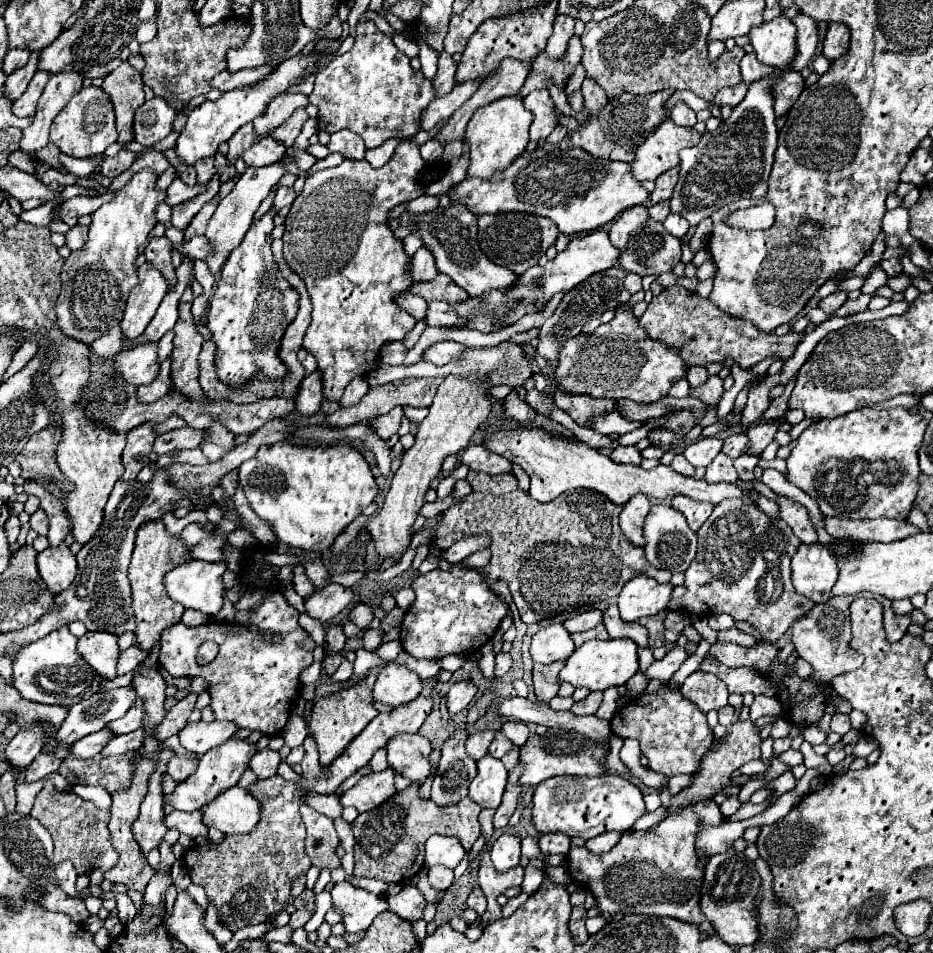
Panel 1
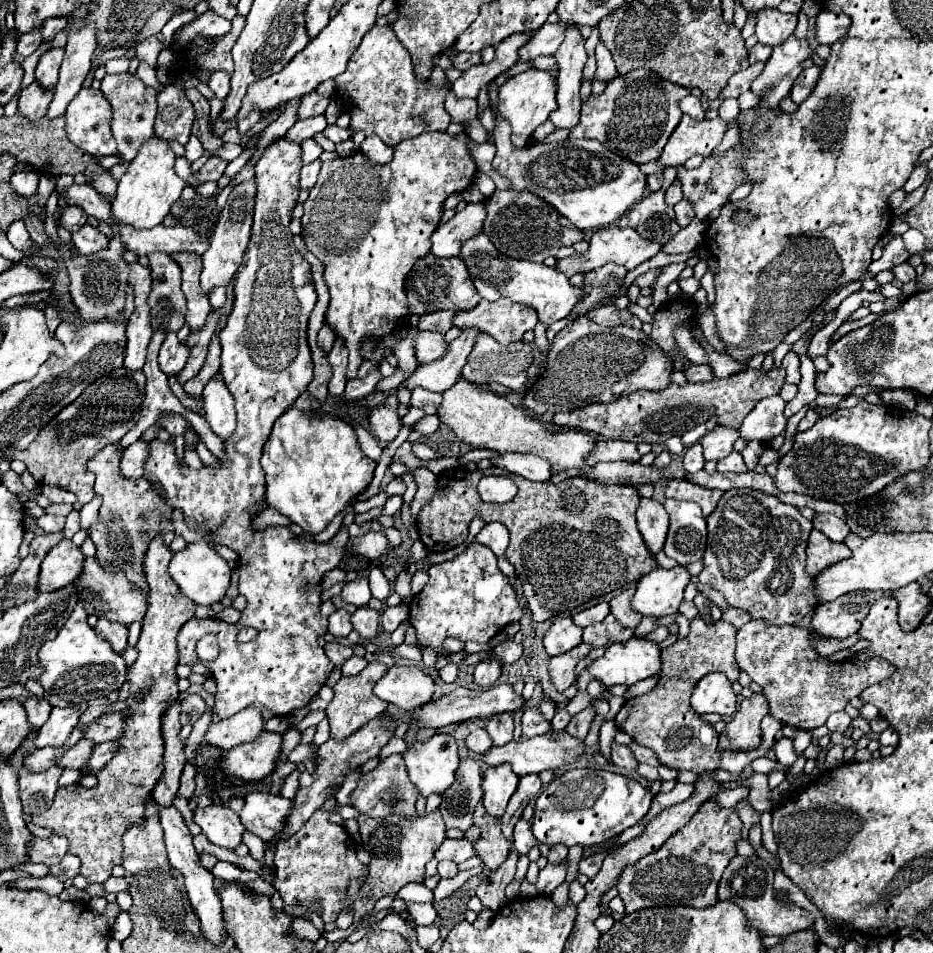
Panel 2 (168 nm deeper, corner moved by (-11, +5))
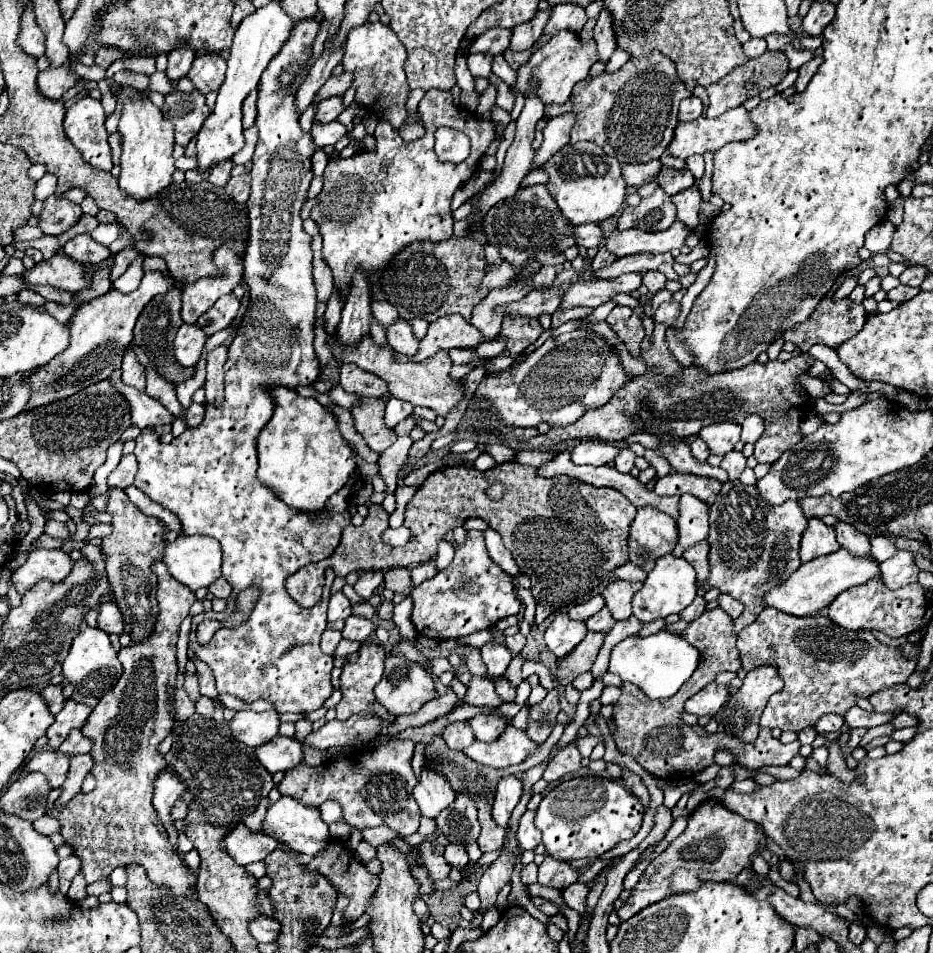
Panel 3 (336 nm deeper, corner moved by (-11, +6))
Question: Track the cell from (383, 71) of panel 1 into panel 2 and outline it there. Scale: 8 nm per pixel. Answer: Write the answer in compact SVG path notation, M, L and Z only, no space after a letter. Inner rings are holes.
M374 24L366 32L346 70L336 78L336 92L350 114L350 130L378 136L386 146L396 146L422 132L444 132L450 124L450 116L444 110L444 98L450 88L416 78L410 54L390 26Z

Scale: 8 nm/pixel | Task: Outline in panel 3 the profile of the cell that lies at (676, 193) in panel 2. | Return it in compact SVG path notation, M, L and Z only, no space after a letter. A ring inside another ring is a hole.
M664 167L658 177L656 177L658 185L664 189L666 195L676 195L688 187L694 185L694 175L690 173L690 169L672 169L672 167Z

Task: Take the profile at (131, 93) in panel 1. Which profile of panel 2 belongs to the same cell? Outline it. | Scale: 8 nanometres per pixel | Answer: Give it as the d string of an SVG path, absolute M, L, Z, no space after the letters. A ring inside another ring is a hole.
M124 72L124 74L106 74L100 86L102 94L112 104L114 116L112 116L112 132L118 142L118 152L122 160L136 158L136 150L140 150L140 142L148 142L148 138L154 136L154 116L156 116L156 90L146 86L136 74Z

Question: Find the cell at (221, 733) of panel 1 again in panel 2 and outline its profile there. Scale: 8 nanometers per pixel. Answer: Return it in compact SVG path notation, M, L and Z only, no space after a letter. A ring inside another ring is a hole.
M244 708L238 714L212 722L204 734L204 742L228 750L242 742L254 740L264 728L264 718L256 708Z

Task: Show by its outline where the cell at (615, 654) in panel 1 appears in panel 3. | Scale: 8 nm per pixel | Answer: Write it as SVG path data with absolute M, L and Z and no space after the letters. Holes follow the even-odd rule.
M660 631L650 637L628 637L620 641L610 655L610 673L620 675L622 681L634 683L646 697L650 699L662 699L672 697L696 671L698 667L698 649L684 641L678 635Z

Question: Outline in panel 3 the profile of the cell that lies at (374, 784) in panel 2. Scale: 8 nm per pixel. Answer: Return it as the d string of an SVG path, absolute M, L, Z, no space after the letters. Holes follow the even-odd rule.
M388 739L386 743L362 753L358 759L344 757L336 761L326 761L318 767L308 767L300 763L298 767L286 771L284 779L278 783L282 795L290 795L300 803L320 807L324 801L334 799L342 807L344 819L354 829L368 829L386 825L400 837L408 837L418 831L420 809L412 795L416 787L416 777L412 773L410 761L414 753L414 743L408 739Z

